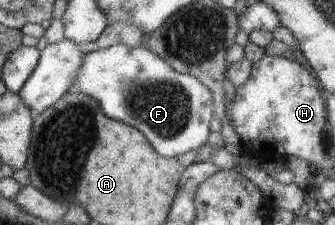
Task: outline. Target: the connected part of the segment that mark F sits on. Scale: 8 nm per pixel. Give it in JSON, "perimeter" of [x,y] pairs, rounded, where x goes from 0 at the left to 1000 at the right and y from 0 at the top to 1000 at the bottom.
{"perimeter":[[[349,196],[257,240],[215,400],[293,444],[322,524],[376,542],[430,587],[460,676],[487,698],[522,698],[597,658],[633,591],[627,533],[642,511],[627,396],[585,338],[525,320],[424,200]]]}

